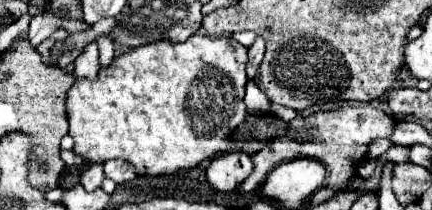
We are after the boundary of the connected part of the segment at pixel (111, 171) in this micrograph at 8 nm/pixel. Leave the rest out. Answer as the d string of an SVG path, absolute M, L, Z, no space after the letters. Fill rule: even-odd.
M111 159L111 161L107 161L107 165L105 165L105 175L107 175L109 179L113 179L117 185L121 185L121 183L125 183L125 181L135 179L135 169L133 169L133 165L129 165L129 163L123 161L123 159Z

